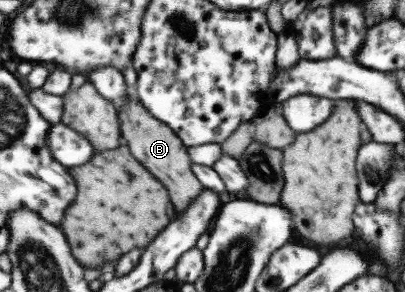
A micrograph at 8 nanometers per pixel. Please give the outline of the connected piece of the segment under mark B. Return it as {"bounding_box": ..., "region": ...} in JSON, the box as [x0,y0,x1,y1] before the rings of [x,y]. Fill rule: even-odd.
{"bounding_box":[119,90,206,214],"region":[[[131,90],[121,103],[119,118],[123,136],[131,152],[162,183],[166,184],[175,203],[175,210],[181,214],[192,202],[195,202],[196,198],[199,198],[203,189],[206,188],[193,171],[193,161],[187,145],[167,123],[156,119],[156,116],[148,111],[134,90]]]}

